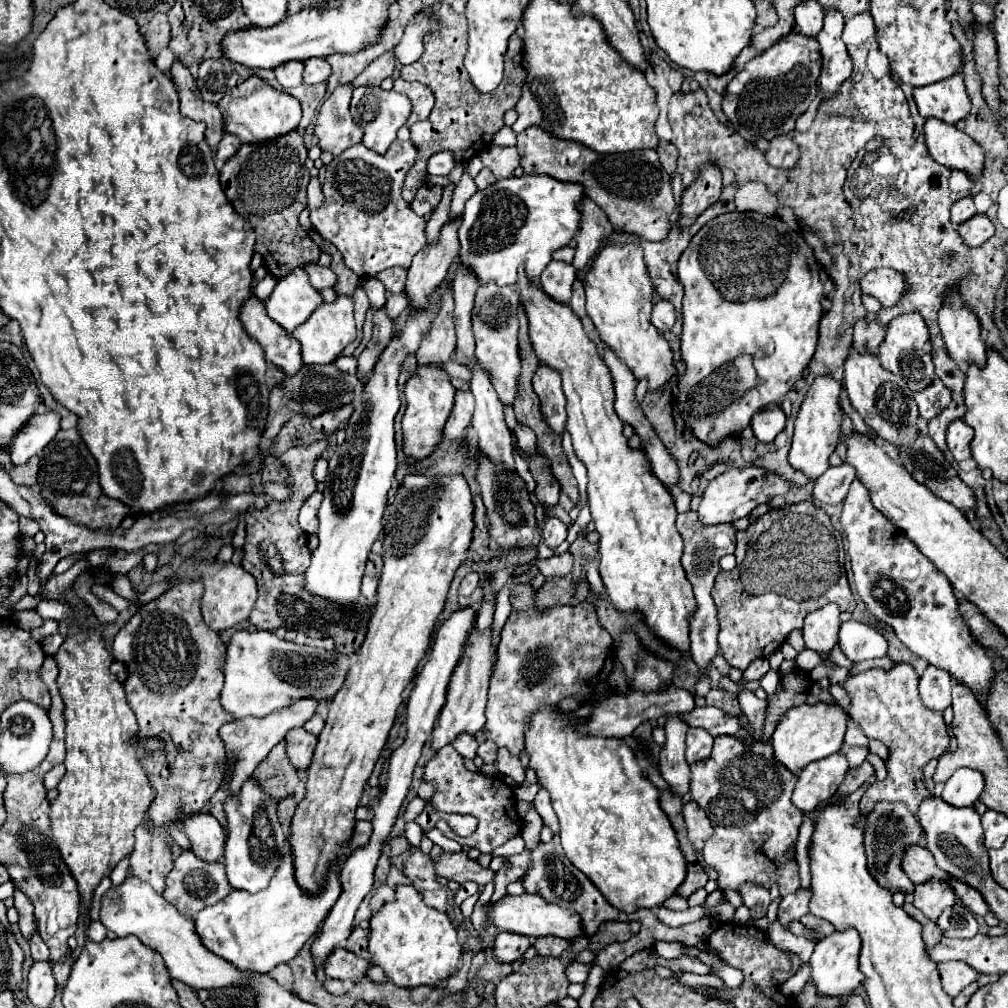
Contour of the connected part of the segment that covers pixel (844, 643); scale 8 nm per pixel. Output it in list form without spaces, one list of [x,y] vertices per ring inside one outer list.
[[[855,620],[841,624],[839,646],[841,646],[843,654],[853,662],[883,658],[883,656],[887,656],[887,648],[889,648],[885,636],[879,630],[875,630],[867,624],[855,622]]]

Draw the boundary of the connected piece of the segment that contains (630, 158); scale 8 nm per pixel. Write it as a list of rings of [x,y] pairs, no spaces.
[[[529,126],[517,134],[517,150],[525,174],[547,174],[563,182],[583,184],[585,194],[607,214],[617,230],[637,234],[649,242],[661,242],[671,232],[677,204],[673,200],[669,174],[659,164],[655,150],[599,154],[579,142],[553,138],[537,126]]]

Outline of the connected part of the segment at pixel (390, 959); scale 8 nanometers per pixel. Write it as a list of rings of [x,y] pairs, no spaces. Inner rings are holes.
[[[399,886],[395,890],[395,900],[373,914],[369,950],[375,964],[385,970],[387,978],[403,988],[435,986],[441,980],[447,980],[455,972],[463,954],[457,930],[449,916],[427,906],[421,898],[421,892],[413,886]]]

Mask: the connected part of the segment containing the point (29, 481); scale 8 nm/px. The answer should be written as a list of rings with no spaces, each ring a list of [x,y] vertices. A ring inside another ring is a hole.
[[[33,456],[27,464],[11,466],[9,478],[21,486],[33,486],[37,484],[37,470],[39,470],[39,456]]]

